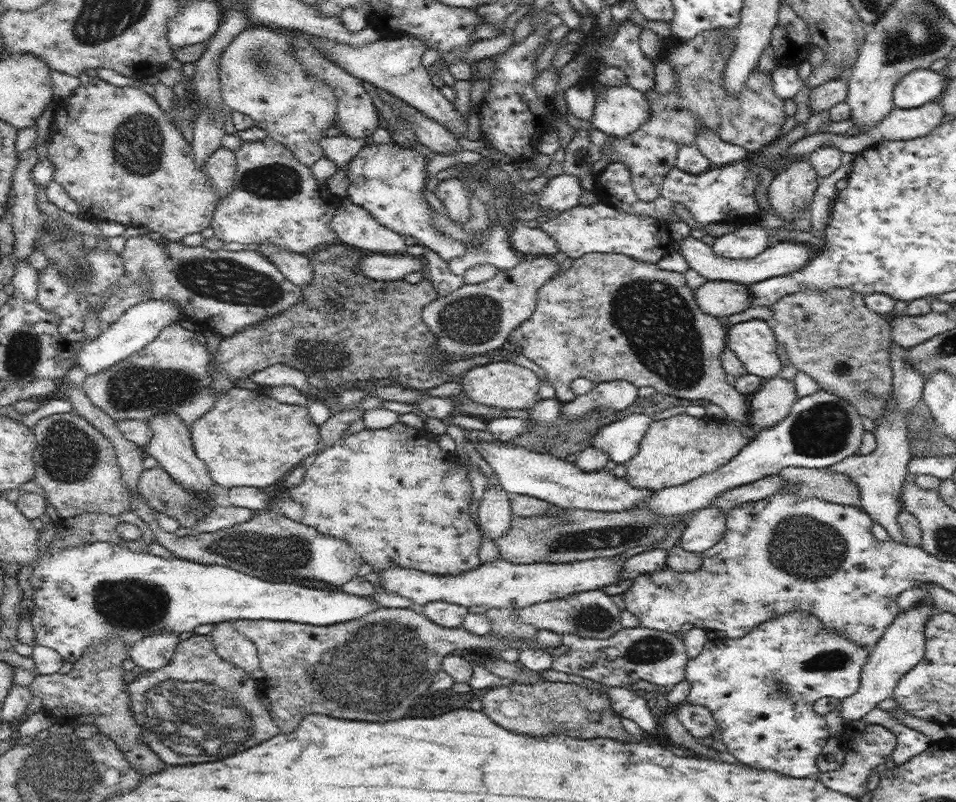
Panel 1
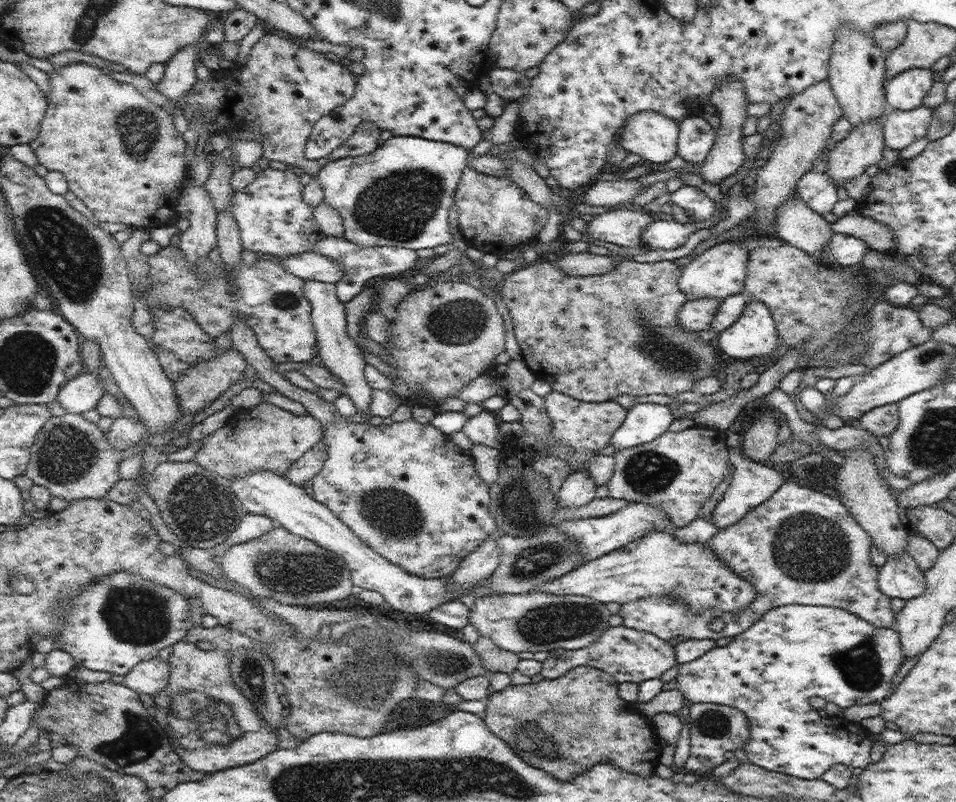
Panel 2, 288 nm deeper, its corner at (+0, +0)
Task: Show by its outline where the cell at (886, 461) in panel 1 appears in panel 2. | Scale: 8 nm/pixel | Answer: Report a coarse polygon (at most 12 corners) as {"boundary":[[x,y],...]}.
{"boundary":[[899,404],[873,408],[857,420],[869,434],[891,436],[899,426]]}

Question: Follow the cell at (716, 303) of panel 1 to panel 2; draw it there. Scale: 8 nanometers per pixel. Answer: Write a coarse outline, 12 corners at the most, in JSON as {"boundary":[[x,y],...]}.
{"boundary":[[689,300],[679,310],[681,330],[709,330],[721,300]]}

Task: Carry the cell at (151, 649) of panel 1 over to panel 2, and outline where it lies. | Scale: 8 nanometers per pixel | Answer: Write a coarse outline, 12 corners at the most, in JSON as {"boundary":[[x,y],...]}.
{"boundary":[[159,656],[135,666],[125,684],[155,696],[167,688],[169,662]]}

